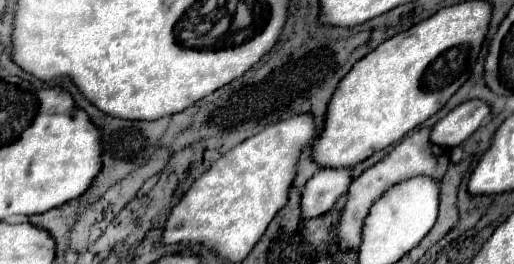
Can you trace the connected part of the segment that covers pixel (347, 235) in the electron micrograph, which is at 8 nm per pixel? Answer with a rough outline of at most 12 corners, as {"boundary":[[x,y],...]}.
{"boundary":[[430,128],[402,138],[348,190],[340,244],[356,248],[372,204],[398,182],[430,176],[440,162]]}

